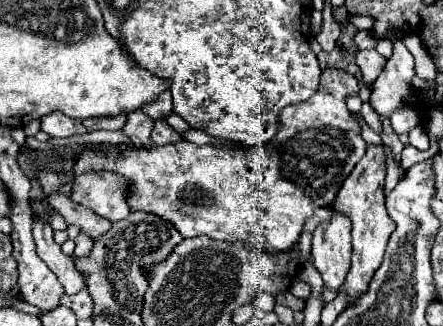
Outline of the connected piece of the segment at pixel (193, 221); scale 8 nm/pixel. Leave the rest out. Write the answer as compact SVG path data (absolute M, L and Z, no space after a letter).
M325 69L321 73L319 89L303 103L289 105L279 113L281 127L267 145L243 147L243 145L193 145L189 141L151 145L119 151L113 145L101 143L93 149L81 151L75 159L73 173L87 171L113 171L129 181L127 205L131 211L145 211L163 217L173 223L183 237L207 235L223 241L243 241L249 245L261 245L265 251L287 251L291 249L305 225L305 219L313 215L317 207L333 203L345 177L351 173L355 163L365 155L365 141L361 137L359 123L351 117L345 107L349 91L359 91L359 83L353 75L341 69Z

